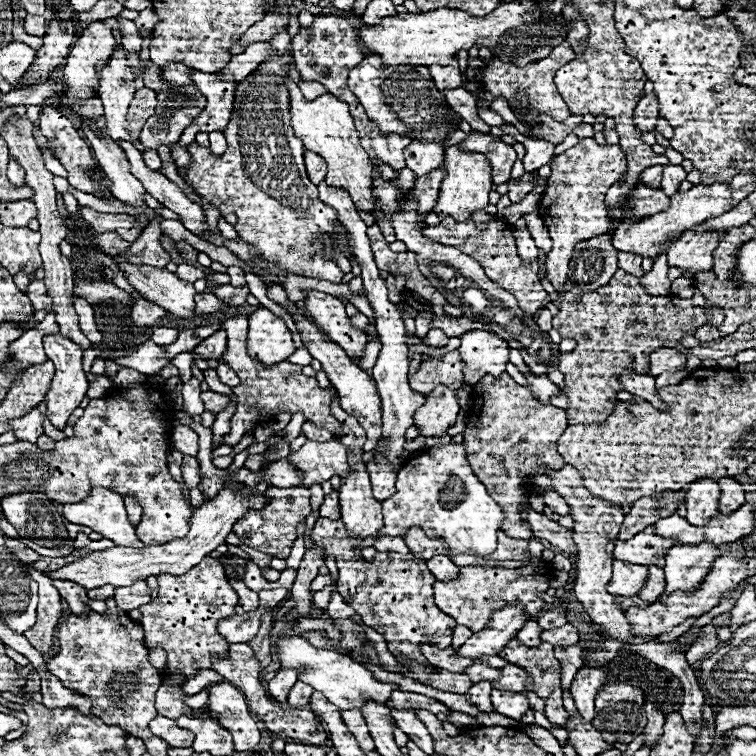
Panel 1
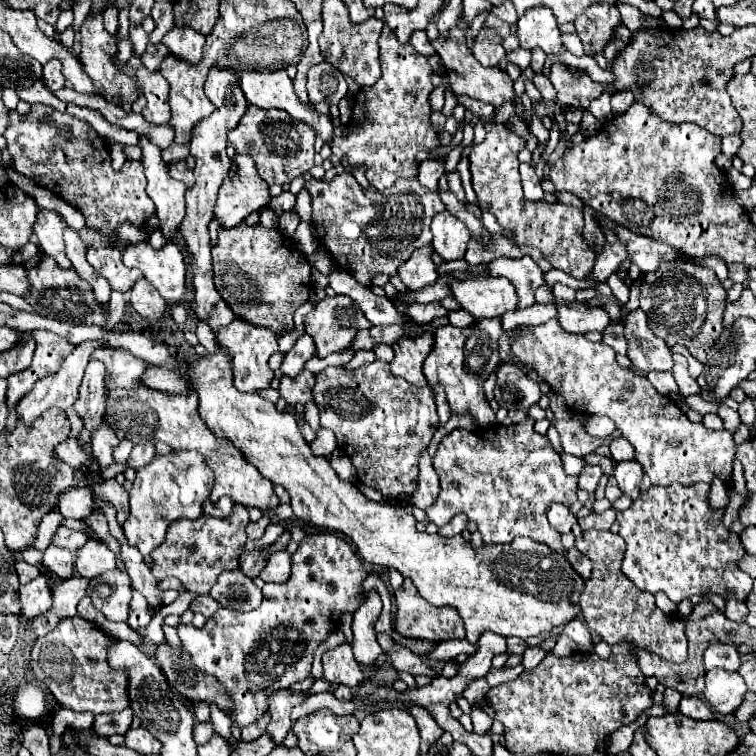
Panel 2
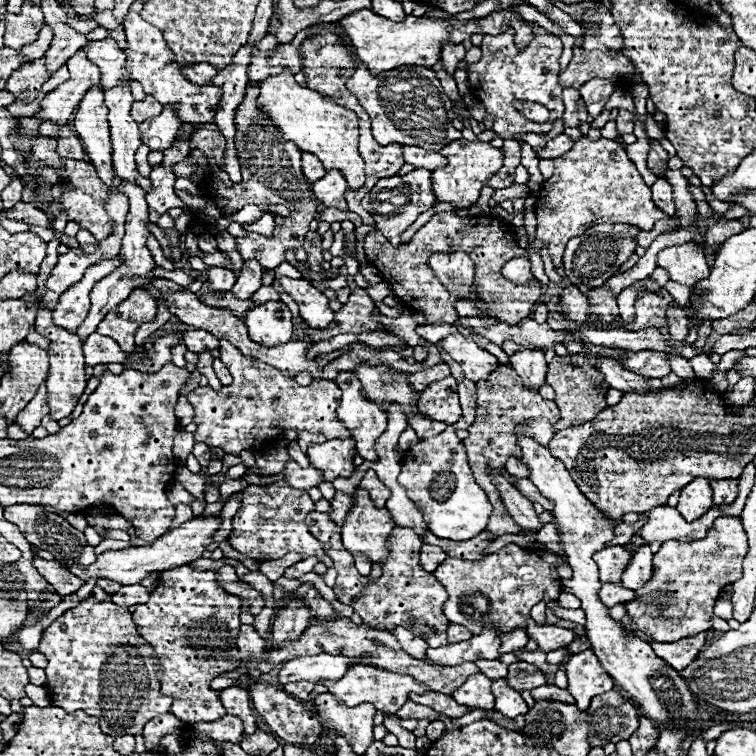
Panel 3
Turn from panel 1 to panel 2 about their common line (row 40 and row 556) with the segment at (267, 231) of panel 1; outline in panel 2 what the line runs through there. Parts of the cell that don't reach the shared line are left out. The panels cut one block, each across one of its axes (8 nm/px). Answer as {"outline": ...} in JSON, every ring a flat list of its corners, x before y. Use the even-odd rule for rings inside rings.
{"outline":[[286,550,274,552,264,570,260,572,260,578,264,582,274,582,274,584,284,584,290,578,290,554]]}

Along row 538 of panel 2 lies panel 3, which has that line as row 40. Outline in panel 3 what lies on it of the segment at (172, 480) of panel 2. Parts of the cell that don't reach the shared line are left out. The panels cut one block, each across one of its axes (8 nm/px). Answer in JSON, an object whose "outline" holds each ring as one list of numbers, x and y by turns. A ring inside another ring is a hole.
{"outline":[[130,12,124,18,124,28,126,28,126,38,128,38,128,48,124,52,128,56,126,67,130,70,130,78,138,80,146,94,154,96,160,104,178,104,176,114,182,122,188,124,200,124,200,122,212,122,214,118,214,108,220,102,220,88,216,86,194,86,180,74,180,66,172,60,170,50,162,38,162,32,148,24,140,14]]}

